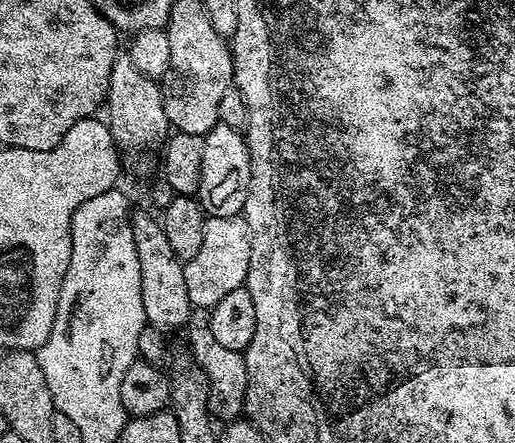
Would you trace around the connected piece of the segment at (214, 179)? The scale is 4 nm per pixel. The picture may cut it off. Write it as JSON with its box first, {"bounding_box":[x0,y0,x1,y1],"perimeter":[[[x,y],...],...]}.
{"bounding_box":[196,123,251,217],"perimeter":[[[218,123],[204,136],[203,171],[196,196],[209,217],[236,217],[244,210],[247,191],[251,187],[251,155],[249,142],[242,130]]]}

